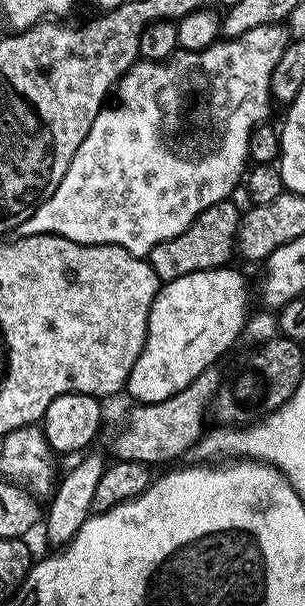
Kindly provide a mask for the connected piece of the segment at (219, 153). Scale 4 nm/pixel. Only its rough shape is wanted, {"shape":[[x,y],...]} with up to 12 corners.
{"shape":[[269,23],[133,63],[16,228],[146,257],[227,202]]}

